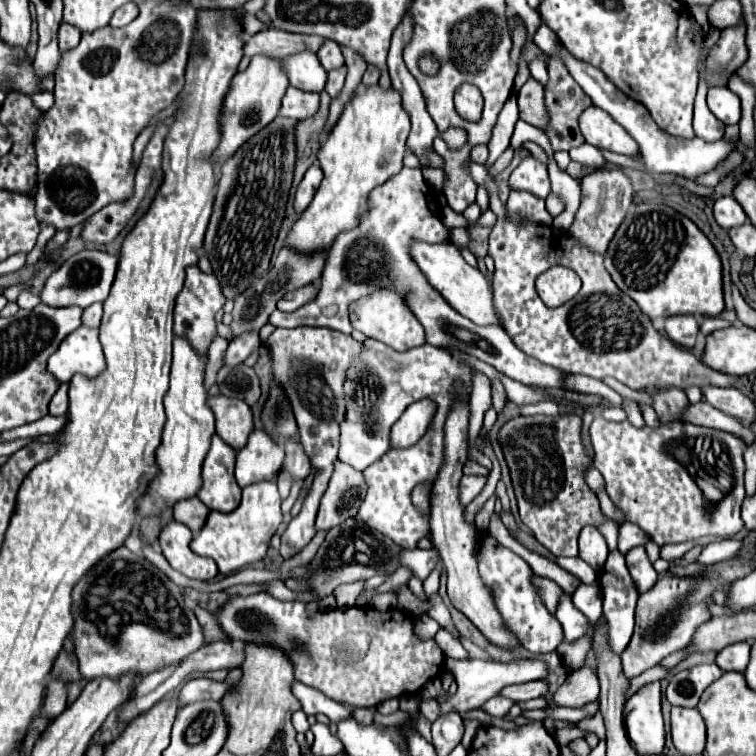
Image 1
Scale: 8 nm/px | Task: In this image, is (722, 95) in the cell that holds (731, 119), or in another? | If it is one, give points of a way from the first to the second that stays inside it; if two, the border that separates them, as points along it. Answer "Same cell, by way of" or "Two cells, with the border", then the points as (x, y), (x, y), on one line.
Same cell, by way of (732, 118)

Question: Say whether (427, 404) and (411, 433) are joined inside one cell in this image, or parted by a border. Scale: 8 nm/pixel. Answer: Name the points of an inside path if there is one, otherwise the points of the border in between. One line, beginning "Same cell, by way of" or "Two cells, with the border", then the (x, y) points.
Same cell, by way of (413, 419)

